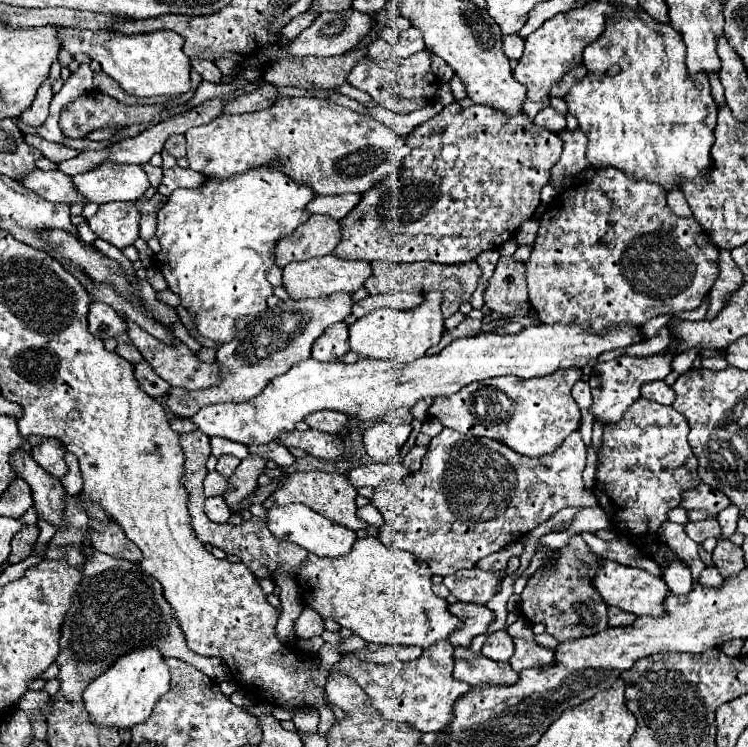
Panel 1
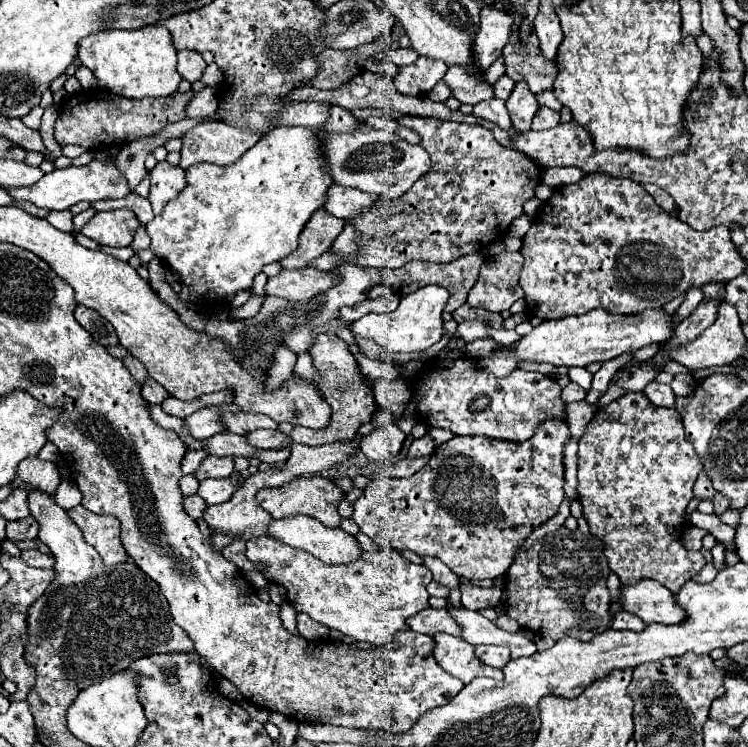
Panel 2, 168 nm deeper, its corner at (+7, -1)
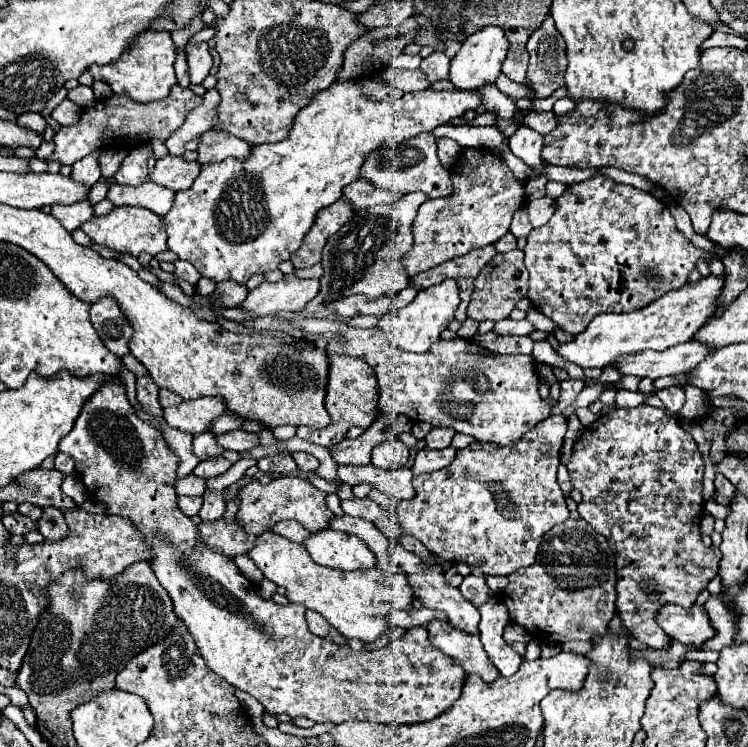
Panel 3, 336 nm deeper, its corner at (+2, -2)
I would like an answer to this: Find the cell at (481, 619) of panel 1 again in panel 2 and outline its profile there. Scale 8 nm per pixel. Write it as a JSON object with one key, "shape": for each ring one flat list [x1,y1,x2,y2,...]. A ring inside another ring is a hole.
{"shape":[[423,609,421,613,415,613,415,617,407,619,409,629,425,633,425,635,433,635,433,633,449,633,449,635,459,635,459,627,451,621,451,615,447,613,447,609]]}

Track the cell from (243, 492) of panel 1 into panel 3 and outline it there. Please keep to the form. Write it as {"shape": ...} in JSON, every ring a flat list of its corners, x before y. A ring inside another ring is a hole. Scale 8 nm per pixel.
{"shape":[[206,490,204,492,204,504,202,504,202,510,200,510,200,518,206,522,206,520,218,520,224,512,226,512,226,502,224,502,224,496,222,492,212,492,212,490]]}

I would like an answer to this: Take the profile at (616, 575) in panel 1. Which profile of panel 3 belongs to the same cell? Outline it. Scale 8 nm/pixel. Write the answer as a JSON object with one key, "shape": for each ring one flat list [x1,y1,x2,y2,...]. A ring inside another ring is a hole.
{"shape":[[676,604,660,606,660,610,656,612,656,622,670,638,676,638,688,646,700,648,704,640,714,636,708,614,698,604,694,604,692,608,682,608]]}

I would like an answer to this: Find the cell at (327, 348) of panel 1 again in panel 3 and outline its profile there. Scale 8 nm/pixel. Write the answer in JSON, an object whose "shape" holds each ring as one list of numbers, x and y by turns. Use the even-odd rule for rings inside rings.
{"shape":[[330,354,328,368,328,386,326,386,326,410,332,414,332,422,322,430,298,430,296,436,308,440,312,444,320,444,324,448,332,448,334,444,346,438,346,432,352,426,368,428,378,416,378,382,374,370,360,358,346,358,346,354]]}

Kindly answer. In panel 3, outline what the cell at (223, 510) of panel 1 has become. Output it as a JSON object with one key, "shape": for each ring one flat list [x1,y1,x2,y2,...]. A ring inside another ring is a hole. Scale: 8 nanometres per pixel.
{"shape":[[178,496,178,506,186,516,194,516,200,512,202,496]]}

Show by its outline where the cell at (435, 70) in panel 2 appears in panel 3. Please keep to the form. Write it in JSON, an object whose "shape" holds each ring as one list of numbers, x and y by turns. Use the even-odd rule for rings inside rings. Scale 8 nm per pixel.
{"shape":[[436,50,430,56,426,56,420,64,420,70,424,70,424,76,428,78,430,84,438,82,438,80,448,80,448,70,450,70,450,58]]}

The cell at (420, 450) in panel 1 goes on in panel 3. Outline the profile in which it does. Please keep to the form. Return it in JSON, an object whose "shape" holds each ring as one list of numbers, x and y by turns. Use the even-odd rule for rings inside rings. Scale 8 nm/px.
{"shape":[[432,428,430,434,424,438,426,448,446,448,452,440,454,432,448,428]]}

